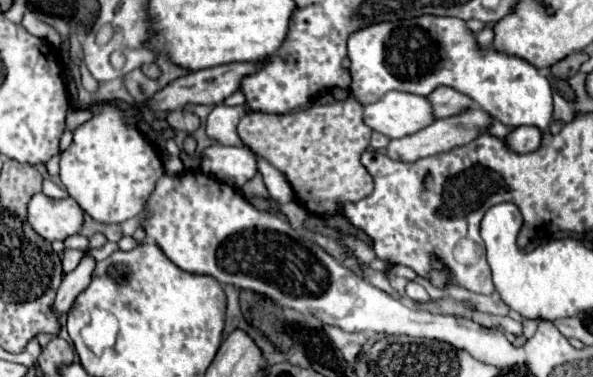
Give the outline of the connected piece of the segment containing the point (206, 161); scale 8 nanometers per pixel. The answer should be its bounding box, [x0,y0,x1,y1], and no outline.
[200,145,258,189]

